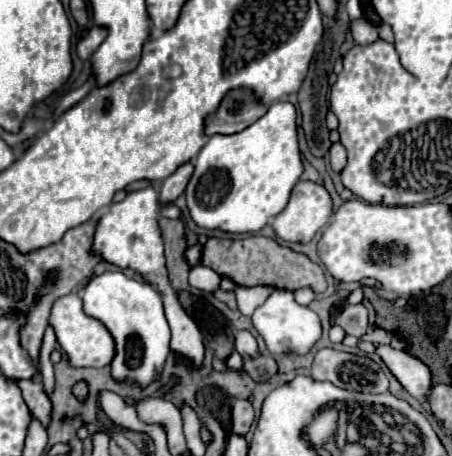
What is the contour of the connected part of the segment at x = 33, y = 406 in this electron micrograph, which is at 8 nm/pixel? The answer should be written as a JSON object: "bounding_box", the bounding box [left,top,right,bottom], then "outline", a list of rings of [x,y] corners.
{"bounding_box":[19,381,51,427],"outline":[[[19,381],[19,387],[23,391],[23,399],[27,401],[31,413],[35,419],[41,421],[43,427],[49,427],[51,421],[51,399],[47,397],[41,381]]]}

